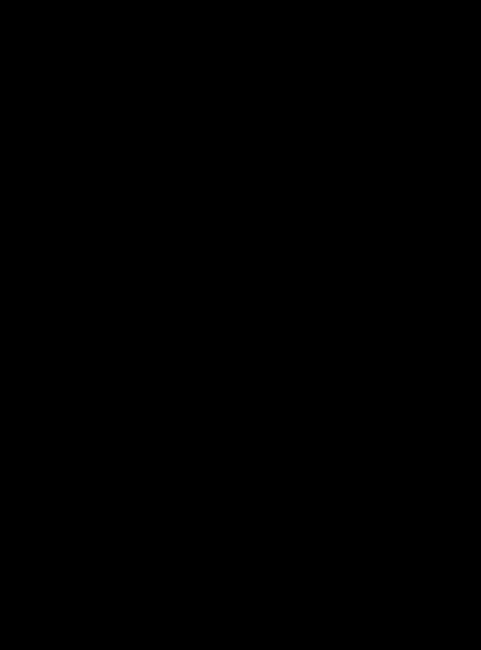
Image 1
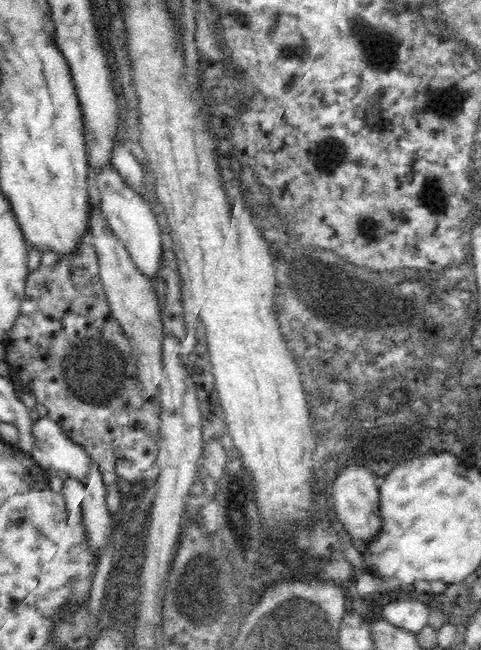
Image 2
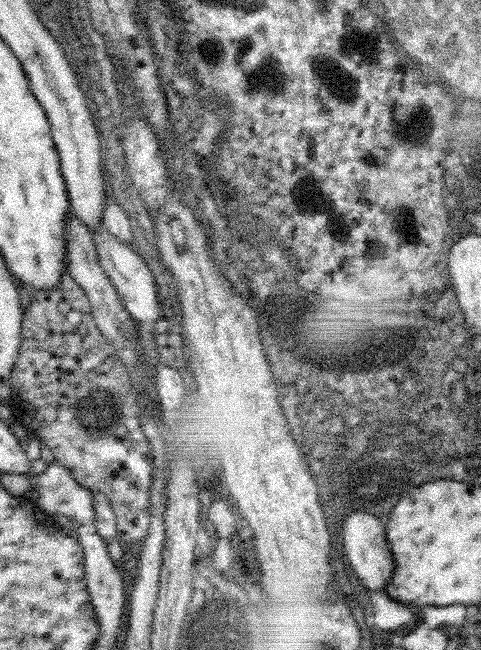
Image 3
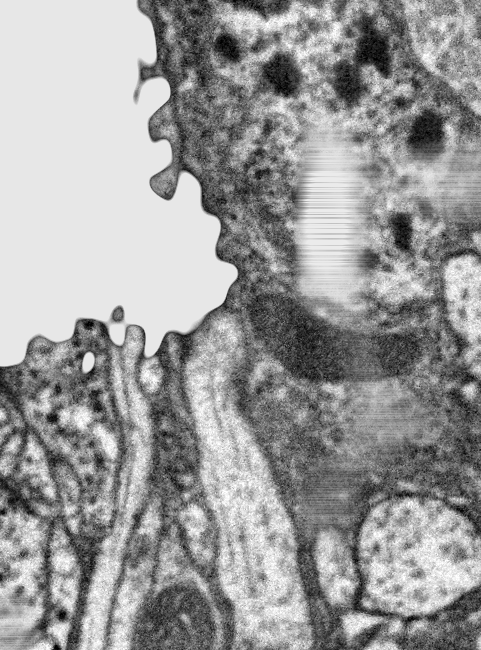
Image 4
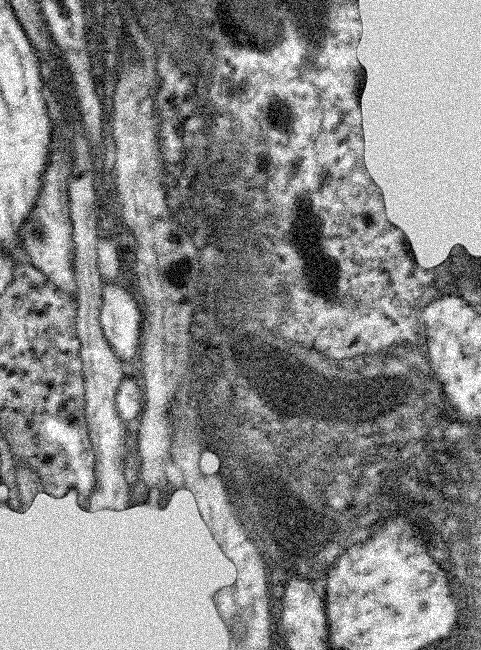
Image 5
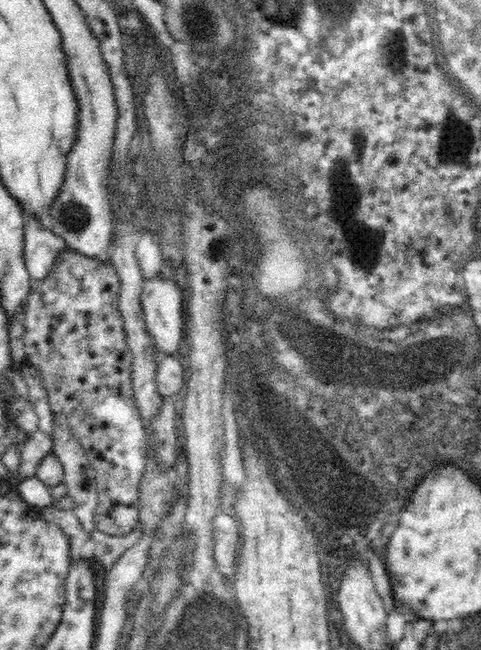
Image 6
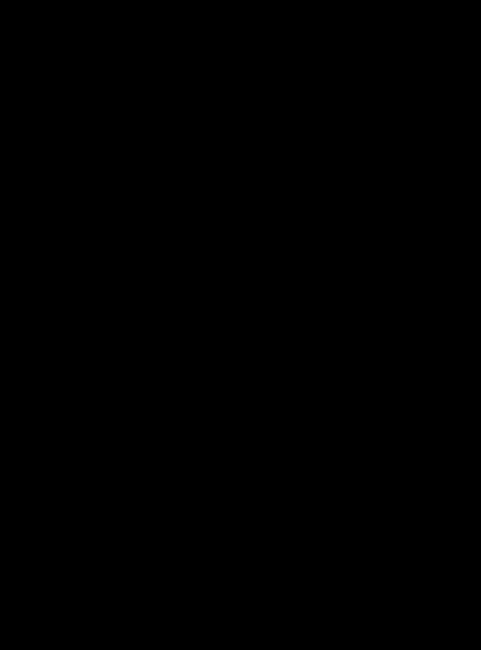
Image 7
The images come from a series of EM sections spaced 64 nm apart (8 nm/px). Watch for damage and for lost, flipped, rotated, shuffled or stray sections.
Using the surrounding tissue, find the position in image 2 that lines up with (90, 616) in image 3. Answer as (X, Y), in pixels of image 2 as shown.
(77, 553)

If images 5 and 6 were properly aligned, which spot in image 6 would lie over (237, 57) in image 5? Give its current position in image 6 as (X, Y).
(266, 30)

